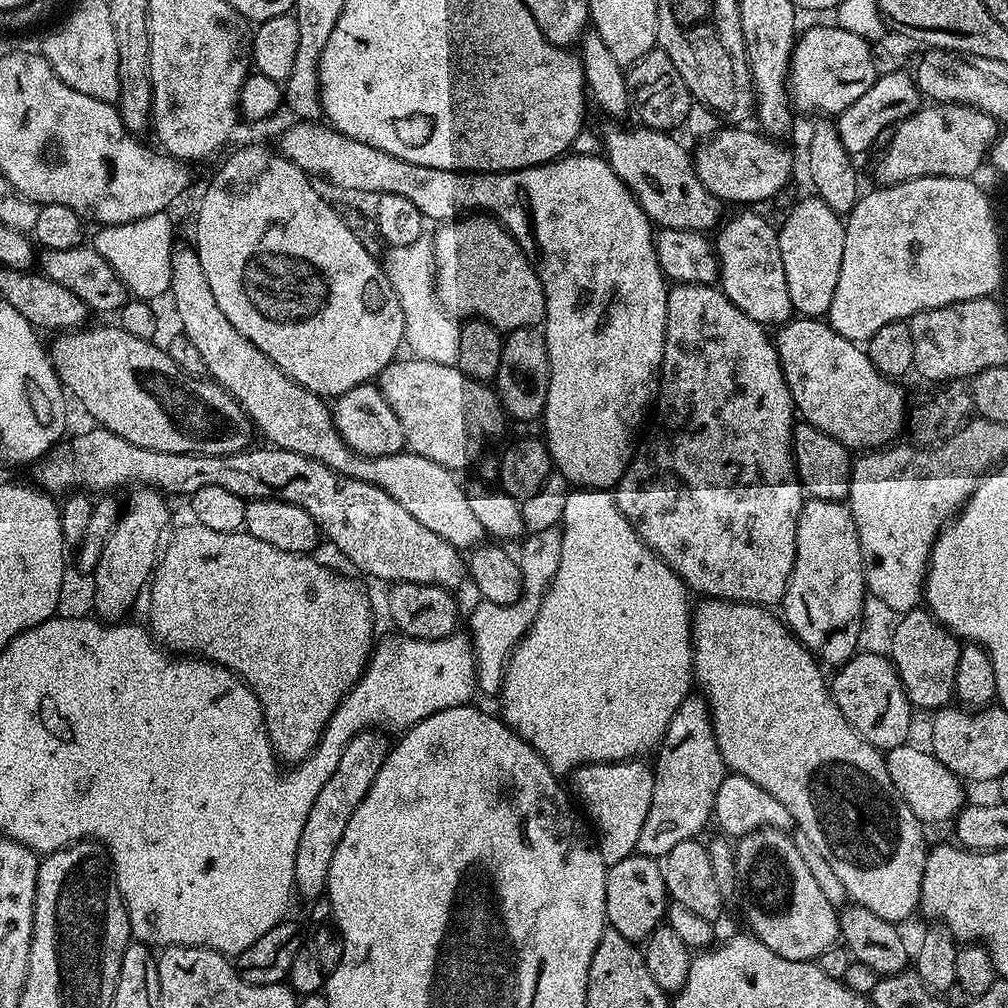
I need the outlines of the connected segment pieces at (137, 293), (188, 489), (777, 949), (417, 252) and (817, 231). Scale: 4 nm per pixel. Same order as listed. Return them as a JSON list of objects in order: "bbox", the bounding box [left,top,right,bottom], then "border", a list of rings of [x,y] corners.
[{"bbox":[92,211,174,301],"border":[[[167,211],[147,215],[134,222],[103,225],[96,230],[92,247],[118,274],[129,293],[139,300],[155,301],[170,290],[170,270],[174,251],[174,228]]]},{"bbox":[35,426,466,590],"border":[[[92,426],[89,432],[80,432],[73,440],[65,439],[63,442],[57,443],[56,447],[43,457],[35,465],[36,480],[43,491],[49,494],[68,494],[73,490],[83,490],[88,494],[108,494],[113,490],[111,488],[120,488],[123,484],[132,484],[128,486],[147,486],[159,490],[161,493],[172,496],[184,496],[190,498],[198,490],[202,490],[202,486],[223,486],[226,490],[230,490],[230,494],[238,494],[245,502],[250,500],[281,500],[282,502],[290,502],[294,506],[298,506],[302,510],[306,510],[306,514],[310,514],[310,518],[314,518],[317,529],[321,533],[328,535],[328,540],[337,548],[338,551],[344,552],[344,556],[357,568],[360,572],[365,572],[368,576],[377,576],[380,580],[388,580],[387,582],[418,582],[419,584],[437,584],[440,588],[456,590],[460,583],[466,580],[466,560],[462,555],[461,549],[450,546],[442,538],[438,538],[438,534],[426,530],[426,526],[422,526],[422,522],[417,522],[414,518],[410,518],[410,513],[404,509],[398,502],[394,502],[394,498],[390,498],[390,494],[386,494],[386,490],[378,490],[378,486],[370,486],[370,482],[362,482],[355,480],[349,476],[338,474],[334,470],[330,470],[330,466],[326,466],[322,462],[318,462],[314,458],[306,458],[302,454],[294,454],[285,448],[274,448],[271,446],[263,446],[264,448],[256,448],[257,446],[249,446],[242,452],[232,452],[229,456],[193,456],[192,454],[174,454],[173,452],[159,452],[158,450],[146,450],[142,446],[134,446],[130,442],[126,442],[126,438],[122,438],[118,434],[114,434],[110,430],[99,426]]]},{"bbox":[734,828,840,962],"border":[[[759,828],[753,832],[747,832],[746,835],[739,837],[735,841],[734,851],[736,854],[738,905],[740,904],[740,912],[744,915],[745,922],[748,923],[747,931],[751,935],[755,936],[757,940],[761,940],[769,950],[782,958],[806,960],[809,962],[815,961],[824,951],[837,943],[840,934],[840,917],[837,909],[828,901],[826,894],[822,894],[822,889],[818,887],[818,882],[814,882],[814,878],[810,875],[810,870],[806,867],[806,862],[802,862],[802,854],[798,854],[798,846],[792,841],[791,835],[787,831],[779,828]]]},{"bbox":[382,238,461,367],"border":[[[421,238],[418,242],[410,242],[410,246],[388,248],[385,253],[382,267],[398,298],[398,306],[402,306],[403,347],[409,348],[412,351],[409,353],[422,362],[456,367],[461,321],[449,314],[436,297],[436,255],[431,239]]]},{"bbox":[778,194,846,318],"border":[[[809,194],[788,212],[784,225],[778,228],[778,250],[782,254],[782,270],[786,270],[786,286],[790,289],[793,313],[804,318],[824,318],[834,298],[834,286],[838,286],[838,274],[842,270],[842,250],[846,246],[845,221],[819,196]]]}]

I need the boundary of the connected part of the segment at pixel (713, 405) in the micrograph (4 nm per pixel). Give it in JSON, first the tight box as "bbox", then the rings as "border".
{"bbox":[614,284,806,606],"border":[[[676,284],[668,289],[668,317],[666,318],[666,338],[664,339],[664,357],[660,363],[658,391],[654,396],[654,411],[650,423],[632,453],[628,469],[617,482],[614,495],[618,510],[630,522],[630,526],[640,535],[641,542],[682,582],[687,584],[693,593],[714,600],[732,600],[736,604],[758,604],[761,606],[779,605],[784,599],[790,574],[794,570],[796,553],[796,527],[800,511],[806,499],[806,493],[800,479],[796,476],[796,465],[792,459],[792,430],[794,427],[794,405],[792,395],[786,386],[782,374],[780,359],[776,353],[773,337],[768,336],[769,329],[763,324],[754,322],[719,287],[711,284]]]}

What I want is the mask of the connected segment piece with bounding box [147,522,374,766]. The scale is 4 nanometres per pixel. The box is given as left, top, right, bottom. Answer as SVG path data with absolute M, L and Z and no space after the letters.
M188 522L185 528L176 532L172 541L169 539L163 545L162 551L156 561L155 569L150 581L148 596L148 620L150 631L157 641L165 649L176 654L187 654L192 658L210 660L213 664L220 664L239 676L245 684L251 688L258 702L262 706L264 725L268 731L268 737L272 743L272 751L285 765L295 766L305 760L313 750L316 743L324 735L324 727L327 726L329 718L336 713L336 707L340 705L346 693L357 684L368 661L372 658L374 651L374 639L372 640L372 604L368 596L352 580L344 576L335 576L328 568L323 568L313 557L298 552L283 552L278 546L270 546L270 542L262 542L262 538L254 538L246 531L219 532L210 530L206 526L195 522Z

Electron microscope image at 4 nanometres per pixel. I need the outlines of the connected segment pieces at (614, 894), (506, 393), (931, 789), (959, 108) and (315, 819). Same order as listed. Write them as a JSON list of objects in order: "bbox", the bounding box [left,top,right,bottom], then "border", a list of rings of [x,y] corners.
[{"bbox":[606,854,670,942],"border":[[[633,854],[611,865],[606,878],[606,924],[618,930],[622,938],[643,942],[665,919],[670,897],[663,867],[653,857]]]},{"bbox":[494,327,550,421],"border":[[[535,327],[515,328],[503,337],[502,358],[498,362],[498,374],[494,391],[500,398],[500,407],[516,420],[539,421],[544,415],[546,394],[550,386],[550,362],[543,331]]]},{"bbox":[884,742,966,826],"border":[[[909,742],[887,749],[884,761],[890,774],[890,782],[894,782],[894,790],[898,790],[902,802],[910,806],[910,810],[920,819],[921,824],[931,826],[940,824],[943,820],[955,821],[956,815],[966,803],[965,785],[959,776],[942,766],[942,762],[938,762],[938,758],[933,756],[931,751],[924,749],[923,752],[922,749],[915,748],[914,744]]]},{"bbox":[876,102,998,185],"border":[[[932,102],[927,106],[917,108],[891,129],[888,145],[876,160],[877,185],[901,184],[923,176],[972,178],[980,163],[985,163],[998,135],[998,121],[993,116],[968,104]]]},{"bbox":[294,730,390,902],"border":[[[376,730],[358,733],[346,750],[342,750],[342,758],[334,774],[330,774],[326,786],[318,790],[318,798],[314,798],[310,814],[306,814],[302,838],[298,838],[298,854],[294,854],[294,888],[299,895],[301,892],[305,896],[305,901],[311,902],[325,895],[334,850],[338,850],[338,842],[342,842],[342,834],[346,834],[350,814],[358,810],[362,798],[366,798],[366,790],[370,790],[374,778],[378,778],[378,770],[382,770],[382,762],[388,757],[390,747],[387,738],[387,735]]]}]

